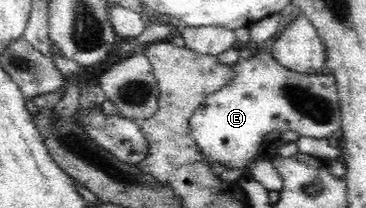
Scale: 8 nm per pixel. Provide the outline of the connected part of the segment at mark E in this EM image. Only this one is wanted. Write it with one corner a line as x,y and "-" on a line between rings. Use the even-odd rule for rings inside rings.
259,52
249,58
239,57
231,68
231,80
221,86
219,90
206,97
205,102
191,115
190,133
199,152
207,159
207,164
219,164
226,170
244,169
243,177
251,177
259,182
268,191
279,192
282,178
277,169
270,163
260,160
264,151
264,144
269,135
276,132
291,130
297,136
309,138
328,139
335,136
341,128
340,98
335,77
328,71
317,74
303,74
281,66
271,53

